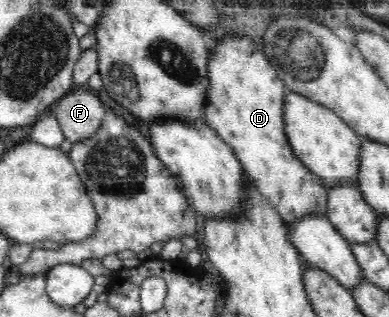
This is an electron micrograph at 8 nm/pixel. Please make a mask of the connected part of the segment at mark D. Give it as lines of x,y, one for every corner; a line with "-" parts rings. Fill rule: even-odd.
230,36
219,41
217,47
210,49
208,76
205,123
231,147
257,189
287,224
307,214
325,215
328,189
292,152
282,116
287,89
259,45
247,36

